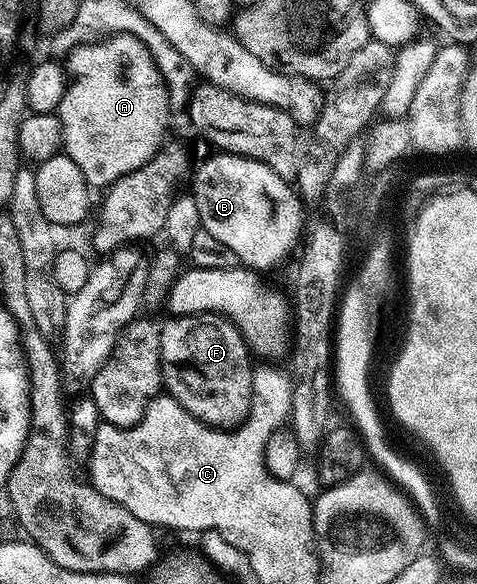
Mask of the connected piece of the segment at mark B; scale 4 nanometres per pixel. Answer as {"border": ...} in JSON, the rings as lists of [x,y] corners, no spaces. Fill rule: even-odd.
{"border":[[[223,151],[214,155],[218,156],[208,157],[192,172],[192,195],[200,210],[201,231],[232,250],[239,265],[251,270],[276,267],[294,247],[299,247],[304,232],[304,205],[297,191],[291,181],[264,166],[264,162]]]}

